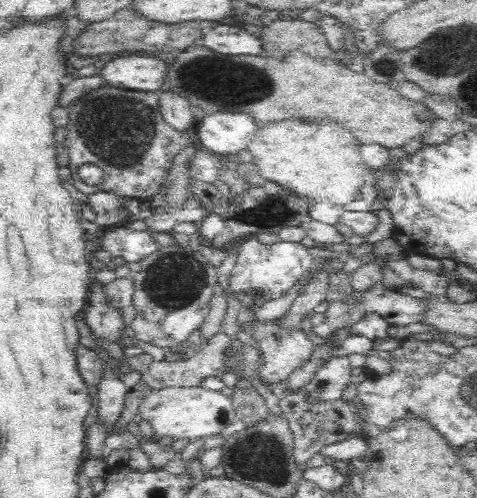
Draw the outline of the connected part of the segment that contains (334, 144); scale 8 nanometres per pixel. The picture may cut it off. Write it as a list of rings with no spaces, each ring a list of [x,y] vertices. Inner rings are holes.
[[[292,120],[270,124],[256,130],[255,139],[248,145],[247,151],[253,158],[258,176],[294,192],[298,199],[304,201],[328,200],[342,206],[353,202],[360,192],[360,185],[364,184],[366,164],[358,152],[358,144],[352,140],[352,133],[347,128],[340,128],[338,124],[320,124],[320,128],[300,128],[300,124],[292,124]]]

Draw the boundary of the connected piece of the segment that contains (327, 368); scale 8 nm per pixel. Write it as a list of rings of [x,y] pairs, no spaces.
[[[332,358],[316,370],[308,384],[303,385],[301,394],[310,404],[340,402],[351,376],[351,365],[347,358]]]

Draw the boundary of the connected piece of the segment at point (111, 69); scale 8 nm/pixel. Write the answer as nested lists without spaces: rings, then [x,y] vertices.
[[[118,56],[109,58],[98,74],[108,86],[138,92],[159,92],[165,66],[152,56]]]

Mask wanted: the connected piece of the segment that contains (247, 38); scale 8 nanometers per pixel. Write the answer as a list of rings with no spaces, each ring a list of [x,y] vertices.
[[[218,24],[210,28],[204,36],[204,44],[222,54],[252,55],[262,52],[256,36],[230,24]]]

